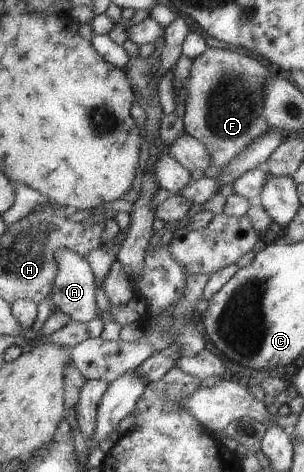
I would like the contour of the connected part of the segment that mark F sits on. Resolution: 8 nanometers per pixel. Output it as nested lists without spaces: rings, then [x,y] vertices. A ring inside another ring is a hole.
[[[207,47],[204,53],[193,59],[190,77],[184,81],[187,100],[184,103],[183,124],[185,133],[195,137],[209,151],[211,165],[225,166],[232,158],[238,157],[254,140],[257,140],[257,137],[272,130],[269,123],[261,116],[261,107],[263,106],[261,91],[265,81],[272,74],[270,73],[272,69],[258,57],[219,48]]]

